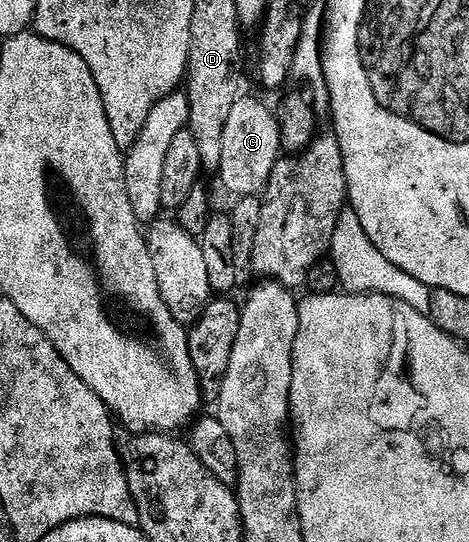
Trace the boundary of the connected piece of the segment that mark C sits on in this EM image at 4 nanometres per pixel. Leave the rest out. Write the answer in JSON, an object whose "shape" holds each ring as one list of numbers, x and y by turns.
{"shape":[[241,97,234,101,230,118,226,120,226,133,222,136,222,165,218,172,220,183,232,194,259,196,274,173,274,165,282,157,277,112,260,99]]}

